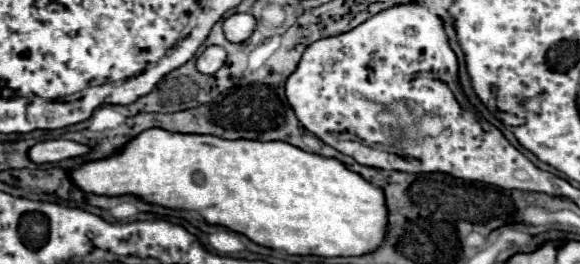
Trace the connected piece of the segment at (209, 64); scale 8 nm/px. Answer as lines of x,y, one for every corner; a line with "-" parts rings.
207,47
199,57
197,57
197,69
201,73
213,75
221,65
225,63
225,49
223,47

